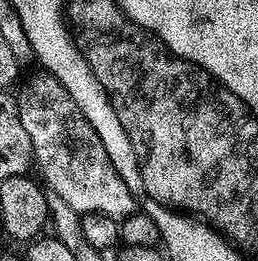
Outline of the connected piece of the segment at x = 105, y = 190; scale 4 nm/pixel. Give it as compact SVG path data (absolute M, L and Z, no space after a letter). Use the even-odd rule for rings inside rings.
M41 74L32 76L26 84L23 82L16 91L20 122L28 137L32 137L34 163L41 182L82 215L104 213L121 221L134 214L134 194L124 185L120 173L116 173L104 141L100 141L84 113L80 113L76 101L68 97L68 89L54 75Z

